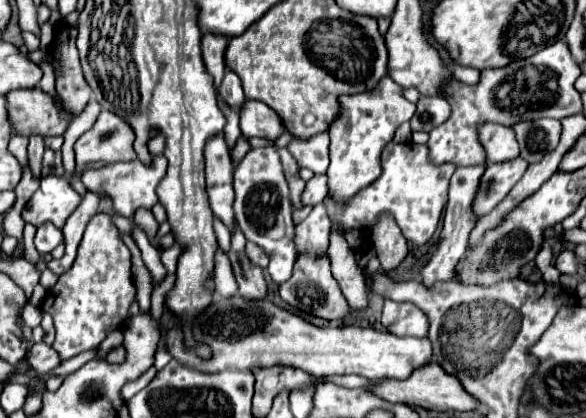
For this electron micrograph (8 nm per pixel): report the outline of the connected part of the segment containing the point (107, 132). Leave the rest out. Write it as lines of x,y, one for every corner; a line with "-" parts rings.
102,110
98,120
94,122
94,126
84,132
76,144
74,144
74,152
76,152
76,172
68,176
68,180
72,176
82,176
86,170
88,170
88,164
92,162
106,162
106,164
112,164
112,162
132,162
136,160
136,152
134,152
134,134
132,134
132,128
122,120
122,118
116,118
116,114
108,112
108,110

